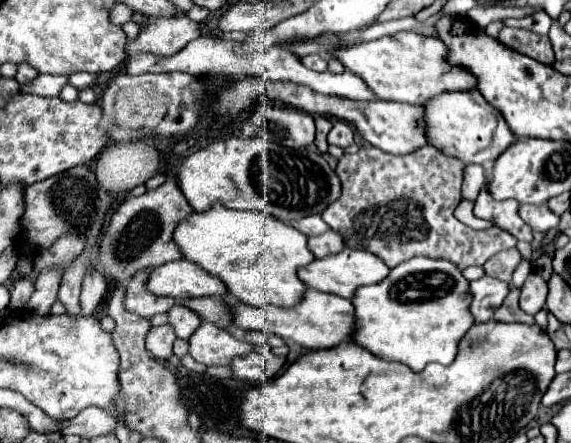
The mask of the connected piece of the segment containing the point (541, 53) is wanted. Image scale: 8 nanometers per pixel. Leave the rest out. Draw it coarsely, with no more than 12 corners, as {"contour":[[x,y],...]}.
{"contour":[[502,27],[498,39],[544,65],[554,63],[550,37]]}

